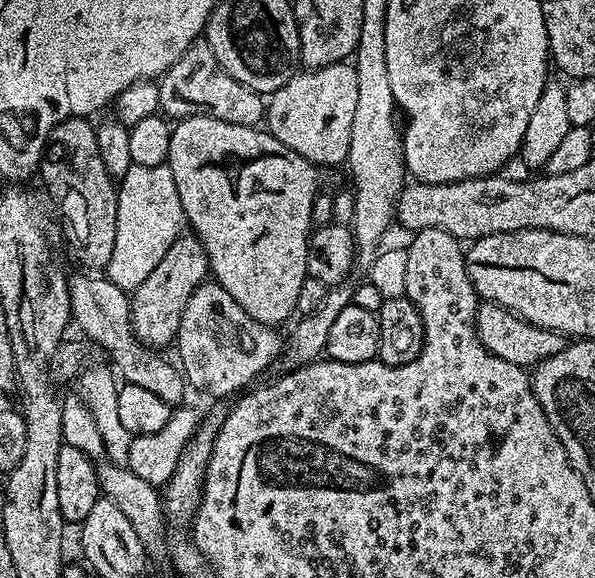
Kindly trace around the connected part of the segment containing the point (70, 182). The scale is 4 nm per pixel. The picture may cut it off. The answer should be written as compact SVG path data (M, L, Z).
M68 118L55 124L41 155L39 178L49 185L49 194L65 221L65 238L81 265L78 267L89 272L104 271L111 252L115 252L117 186L103 164L103 156L99 156L97 131L89 118Z

